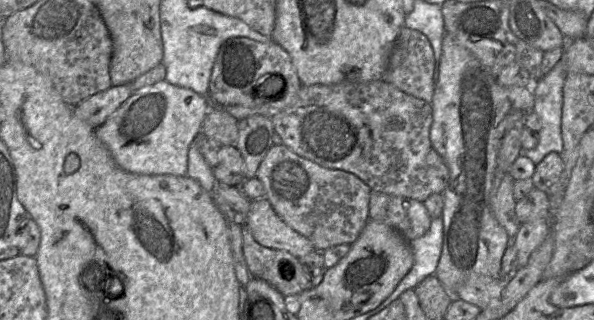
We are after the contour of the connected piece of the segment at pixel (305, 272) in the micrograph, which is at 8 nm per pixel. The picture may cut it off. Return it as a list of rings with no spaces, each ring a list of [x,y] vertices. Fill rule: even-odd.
[[[244,224],[242,229],[242,249],[248,270],[252,277],[268,282],[284,297],[299,295],[301,292],[317,286],[325,270],[314,270],[299,262],[298,258],[287,251],[275,250],[260,245]]]

